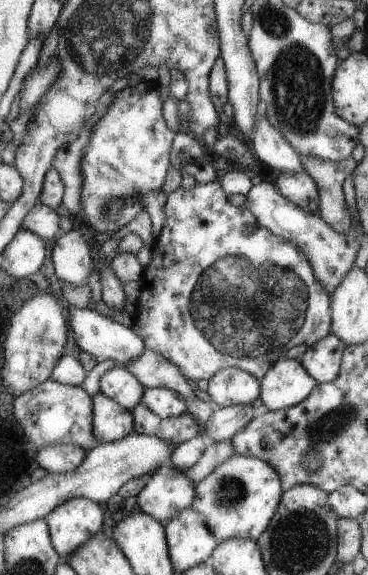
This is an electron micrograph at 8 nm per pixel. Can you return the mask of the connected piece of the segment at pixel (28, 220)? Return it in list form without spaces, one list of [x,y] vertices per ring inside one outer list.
[[[38,201],[23,218],[21,228],[28,229],[47,241],[61,232],[60,217],[56,210]]]

